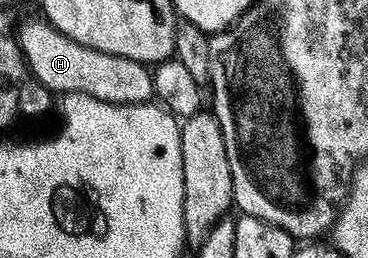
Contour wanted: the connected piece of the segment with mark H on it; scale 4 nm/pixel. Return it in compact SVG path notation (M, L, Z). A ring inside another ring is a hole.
M39 21L28 22L21 30L19 27L18 41L29 74L41 86L60 96L85 94L115 106L143 106L153 101L152 70L145 63L83 46L47 21Z

